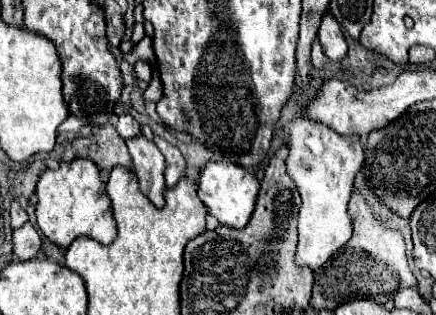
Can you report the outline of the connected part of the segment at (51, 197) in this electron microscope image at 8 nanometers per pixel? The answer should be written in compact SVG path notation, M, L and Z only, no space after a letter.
M88 158L60 162L58 170L46 170L36 186L36 218L44 236L60 248L68 248L74 238L92 238L104 246L116 238L116 222L106 196L106 184L100 178L98 166Z

